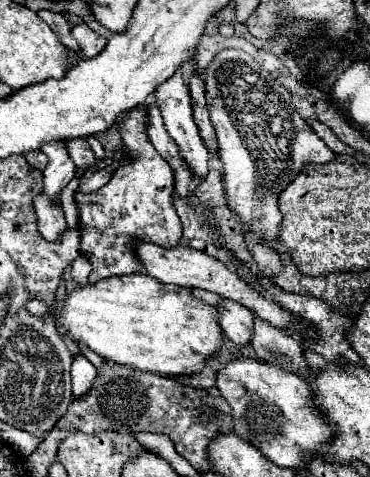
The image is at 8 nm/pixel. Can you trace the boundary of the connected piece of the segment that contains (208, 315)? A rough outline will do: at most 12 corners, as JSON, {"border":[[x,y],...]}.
{"border":[[146,273],[80,285],[66,337],[178,377],[222,347],[212,305]]}

